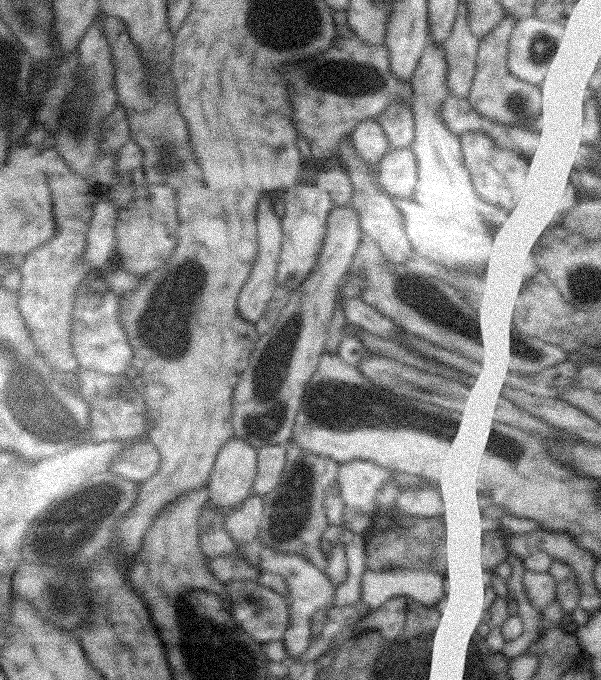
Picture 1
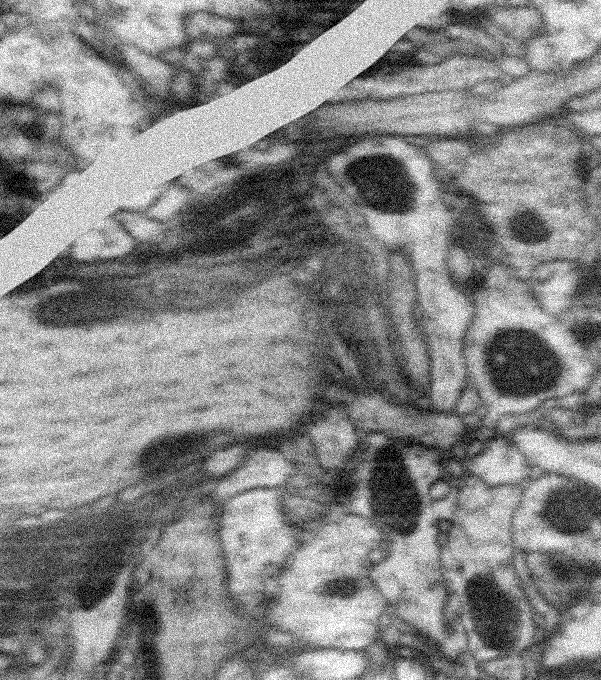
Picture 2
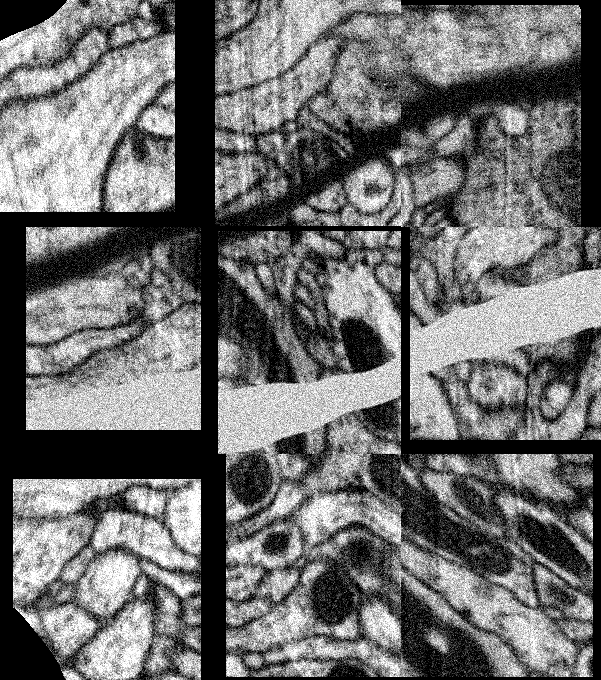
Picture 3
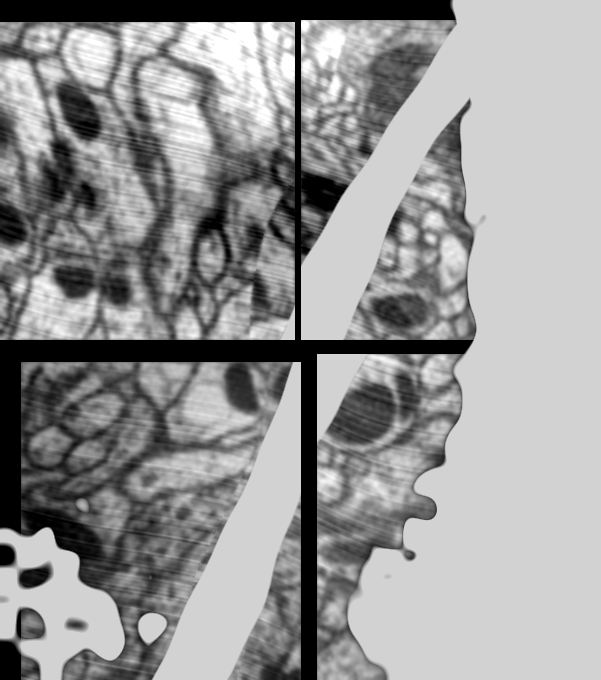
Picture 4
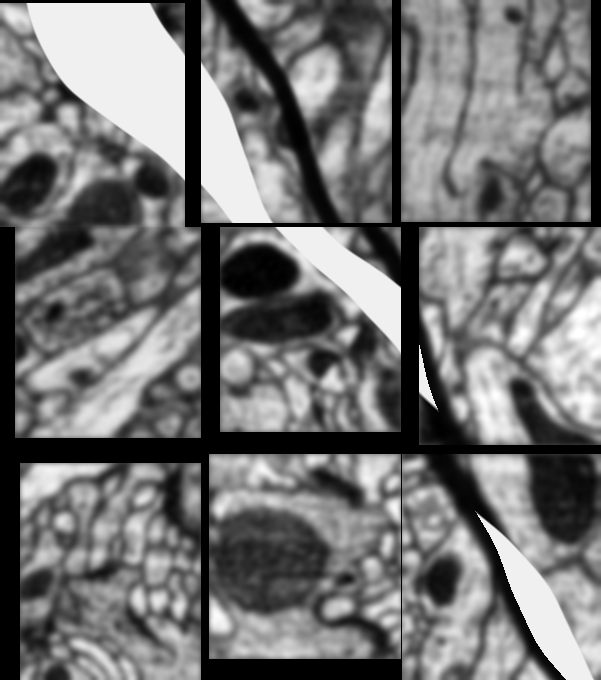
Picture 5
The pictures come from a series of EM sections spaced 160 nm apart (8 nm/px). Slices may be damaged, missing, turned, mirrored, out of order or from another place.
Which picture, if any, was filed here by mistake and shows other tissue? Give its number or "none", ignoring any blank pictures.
2

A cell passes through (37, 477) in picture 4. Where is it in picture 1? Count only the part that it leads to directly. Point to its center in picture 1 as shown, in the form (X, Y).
(407, 31)

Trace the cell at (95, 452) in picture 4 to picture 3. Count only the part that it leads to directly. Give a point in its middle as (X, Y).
(103, 589)

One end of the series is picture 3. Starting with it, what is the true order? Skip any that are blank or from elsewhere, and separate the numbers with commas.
3, 5, 1, 4

